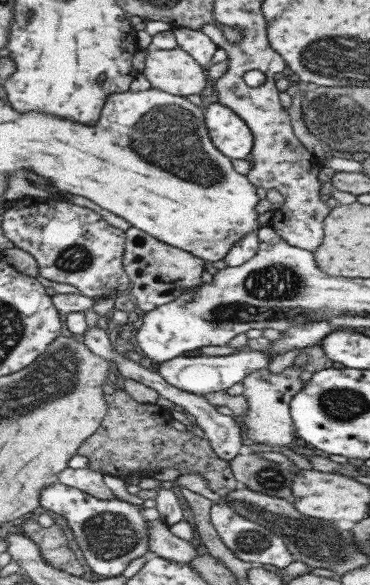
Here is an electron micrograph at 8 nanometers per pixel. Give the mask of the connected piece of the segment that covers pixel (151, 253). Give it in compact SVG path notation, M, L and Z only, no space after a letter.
M133 226L124 231L124 238L121 265L123 273L129 278L127 292L132 295L139 313L151 311L158 305L173 301L183 292L192 292L198 288L201 272L205 270L202 259L157 241Z

